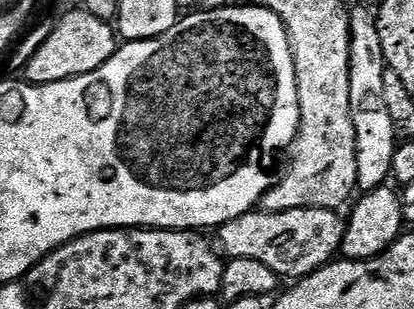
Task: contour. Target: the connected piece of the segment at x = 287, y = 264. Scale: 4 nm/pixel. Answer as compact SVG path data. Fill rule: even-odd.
M294 209L280 213L252 211L218 226L217 245L228 258L257 259L280 278L302 279L336 260L343 247L344 218L334 209Z

